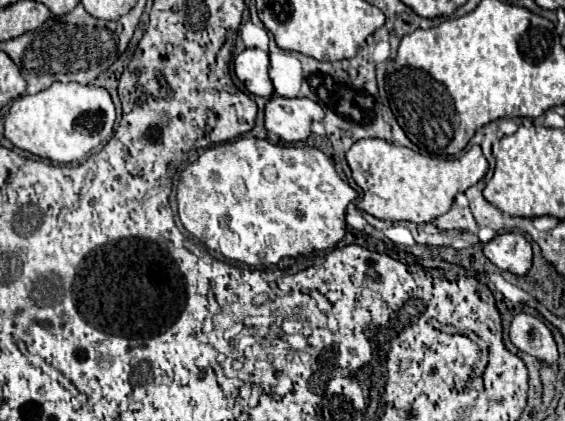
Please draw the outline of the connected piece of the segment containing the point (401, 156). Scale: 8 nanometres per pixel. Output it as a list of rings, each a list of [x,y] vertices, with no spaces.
[[[364,138],[346,152],[346,160],[352,168],[354,182],[364,192],[362,202],[358,202],[360,210],[380,220],[408,220],[416,224],[432,222],[434,218],[446,214],[454,202],[454,196],[482,180],[488,170],[482,148],[476,144],[464,150],[458,158],[440,160],[422,156],[420,152],[380,138]]]

